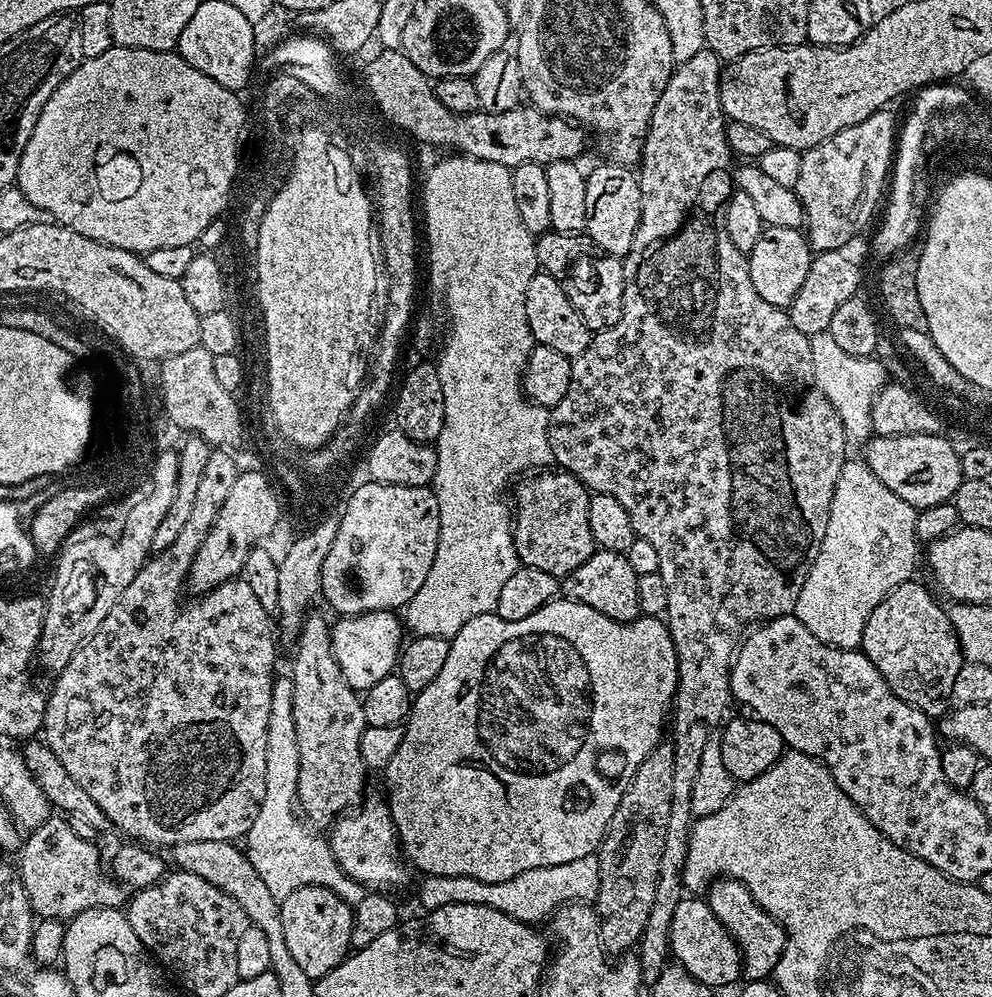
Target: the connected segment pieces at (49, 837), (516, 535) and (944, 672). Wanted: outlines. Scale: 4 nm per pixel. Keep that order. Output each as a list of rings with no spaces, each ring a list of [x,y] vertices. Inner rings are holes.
[[[49,818],[38,825],[33,831],[27,833],[28,841],[21,843],[20,864],[18,871],[20,880],[24,883],[26,894],[32,903],[32,911],[37,917],[46,920],[59,920],[67,922],[73,916],[93,910],[120,910],[126,904],[126,889],[123,884],[117,884],[111,875],[100,865],[100,852],[93,841],[78,838],[74,830],[69,826],[67,819]]]
[[[546,470],[523,477],[516,488],[512,537],[521,565],[534,570],[546,570],[557,578],[569,576],[598,551],[591,530],[590,504],[592,496],[575,475],[563,470]]]
[[[915,579],[905,580],[874,608],[864,627],[860,648],[870,658],[870,662],[878,666],[891,686],[892,693],[910,706],[925,712],[929,718],[940,718],[949,711],[950,701],[953,699],[954,678],[958,678],[962,663],[962,647],[945,605],[940,605],[922,585],[916,583]]]

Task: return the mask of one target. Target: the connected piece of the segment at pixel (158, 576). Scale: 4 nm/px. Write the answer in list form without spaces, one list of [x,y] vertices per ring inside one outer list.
[[[176,552],[176,560],[168,560],[168,568],[160,564],[160,554],[153,555],[150,570],[145,571],[142,580],[148,585],[139,596],[136,590],[129,591],[114,602],[114,610],[102,618],[102,626],[93,634],[90,648],[96,652],[104,652],[101,656],[84,656],[78,654],[66,662],[66,666],[55,677],[56,685],[46,696],[44,705],[43,743],[66,766],[66,774],[98,802],[98,810],[110,818],[113,829],[125,832],[136,842],[148,846],[171,846],[182,842],[202,842],[203,840],[231,840],[233,842],[247,837],[254,818],[258,818],[258,810],[266,798],[266,734],[270,722],[270,702],[272,686],[276,672],[276,636],[272,633],[272,620],[269,609],[262,606],[258,594],[250,590],[243,578],[228,580],[219,584],[212,592],[205,592],[199,597],[197,604],[189,608],[180,608],[180,584],[185,583],[187,569],[184,564],[184,552]]]

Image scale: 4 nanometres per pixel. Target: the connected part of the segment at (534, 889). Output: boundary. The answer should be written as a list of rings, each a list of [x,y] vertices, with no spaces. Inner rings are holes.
[[[593,854],[558,866],[538,866],[506,882],[478,882],[478,878],[429,875],[421,880],[424,881],[420,884],[420,904],[425,913],[442,910],[442,906],[481,904],[502,910],[502,914],[521,920],[523,924],[536,926],[539,920],[547,921],[556,909],[569,902],[595,901],[596,891],[600,888],[600,857]]]

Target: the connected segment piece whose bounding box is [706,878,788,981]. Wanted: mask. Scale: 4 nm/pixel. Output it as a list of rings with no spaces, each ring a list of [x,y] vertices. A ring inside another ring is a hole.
[[[727,878],[713,880],[711,888],[707,889],[706,899],[710,910],[714,910],[718,922],[726,926],[726,930],[740,947],[743,979],[745,981],[769,979],[775,973],[787,946],[788,935],[784,932],[784,927],[772,917],[771,912],[759,904],[754,894],[740,880]]]

